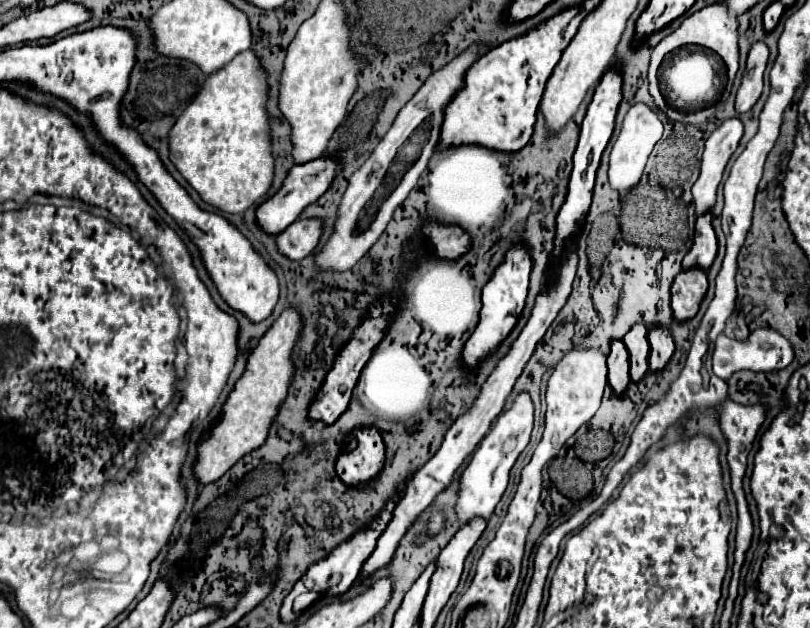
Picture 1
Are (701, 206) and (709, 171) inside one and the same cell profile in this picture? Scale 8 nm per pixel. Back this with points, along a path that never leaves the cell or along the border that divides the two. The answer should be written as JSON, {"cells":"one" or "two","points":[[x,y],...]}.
{"cells":"one","points":[[707,189]]}

